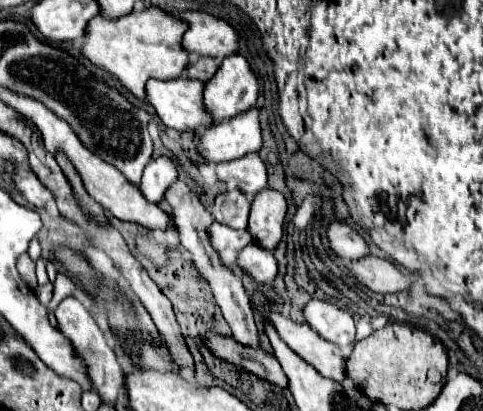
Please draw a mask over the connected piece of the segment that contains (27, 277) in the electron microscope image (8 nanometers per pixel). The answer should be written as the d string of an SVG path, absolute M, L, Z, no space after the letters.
M24 253L19 256L17 259L16 267L18 269L18 273L24 283L32 290L34 290L38 283L35 274L36 264L31 260L27 253Z

